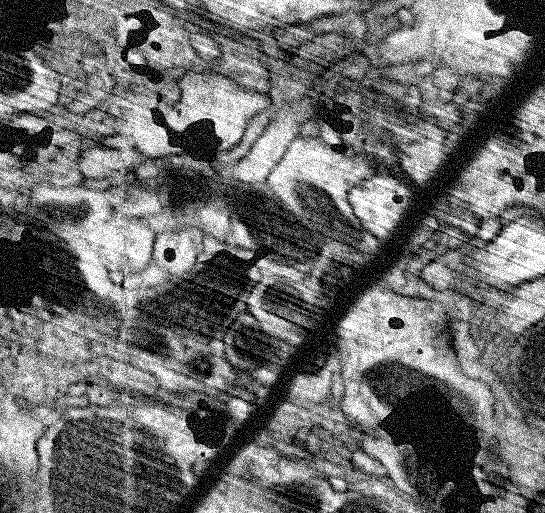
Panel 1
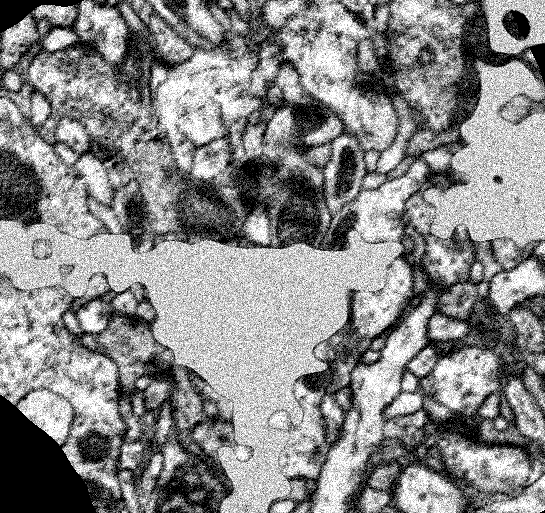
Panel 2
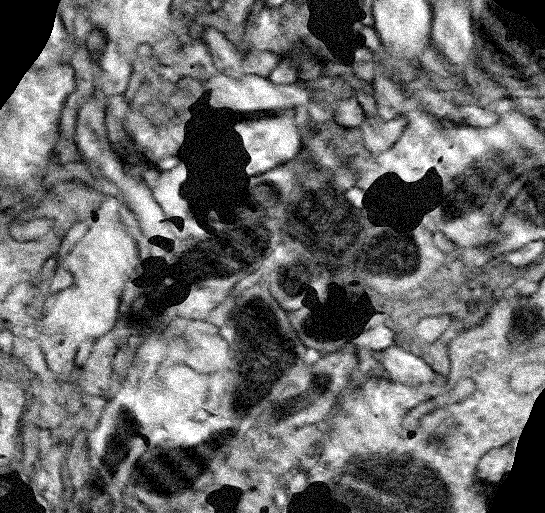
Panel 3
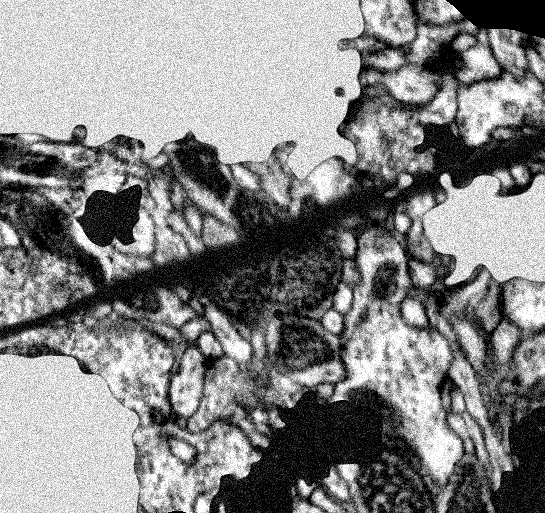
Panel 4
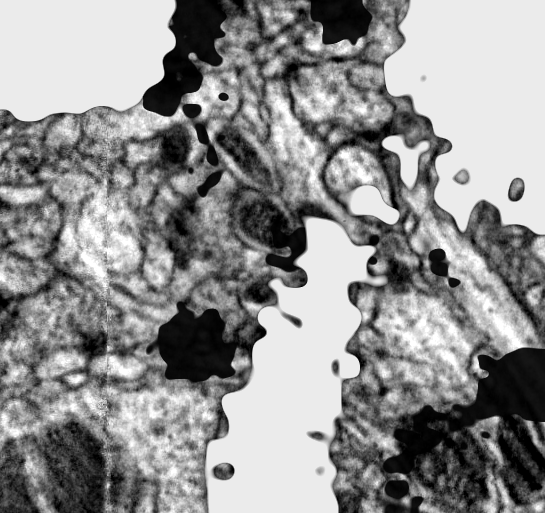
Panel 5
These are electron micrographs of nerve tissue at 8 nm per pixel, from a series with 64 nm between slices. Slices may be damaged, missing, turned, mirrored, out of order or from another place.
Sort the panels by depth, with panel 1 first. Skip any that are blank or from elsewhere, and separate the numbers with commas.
1, 3, 4, 2, 5

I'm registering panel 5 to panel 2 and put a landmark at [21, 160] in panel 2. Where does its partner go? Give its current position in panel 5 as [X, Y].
[59, 421]

